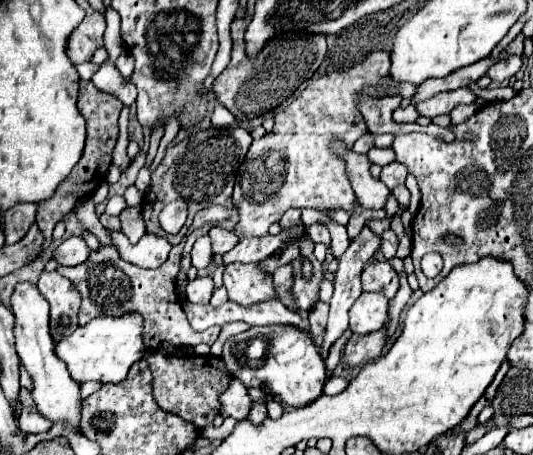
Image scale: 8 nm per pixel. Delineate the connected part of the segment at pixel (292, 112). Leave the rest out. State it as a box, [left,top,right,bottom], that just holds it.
[232,52,390,236]

